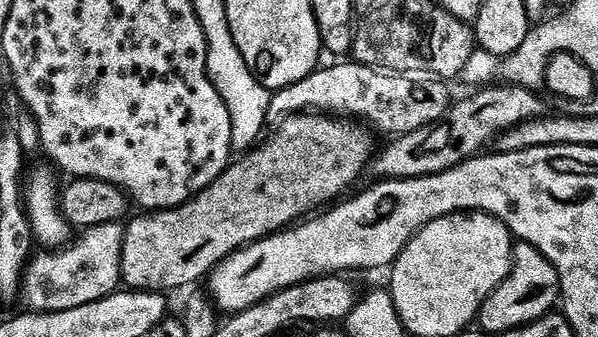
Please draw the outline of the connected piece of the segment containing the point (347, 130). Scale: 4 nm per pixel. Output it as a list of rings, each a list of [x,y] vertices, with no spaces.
[[[325,113],[292,115],[277,124],[275,131],[278,132],[270,140],[267,138],[259,142],[253,150],[243,154],[239,163],[238,160],[231,162],[219,179],[212,181],[208,189],[204,189],[187,203],[171,207],[169,211],[139,214],[139,219],[131,218],[125,224],[126,235],[122,239],[122,283],[127,288],[171,293],[177,287],[189,288],[197,284],[197,279],[205,280],[233,251],[239,251],[241,247],[255,243],[257,239],[265,239],[276,231],[287,230],[303,217],[317,212],[317,207],[322,202],[330,205],[341,200],[347,194],[345,191],[361,177],[362,170],[371,166],[376,154],[375,136],[361,122],[351,121],[346,117],[331,117]]]

